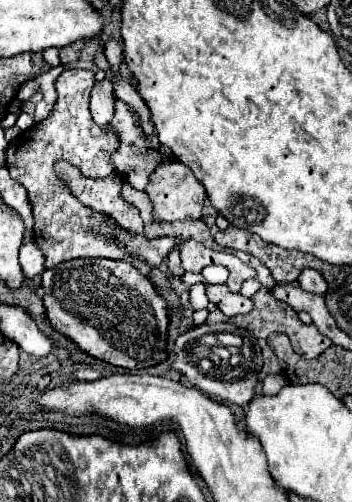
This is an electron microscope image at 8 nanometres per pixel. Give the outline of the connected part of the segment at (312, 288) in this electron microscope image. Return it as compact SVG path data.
M313 268L303 270L303 272L299 274L297 282L299 282L299 286L301 286L303 290L307 290L307 292L321 294L321 296L327 292L327 282L325 282L325 278L323 278L317 270L313 270Z

